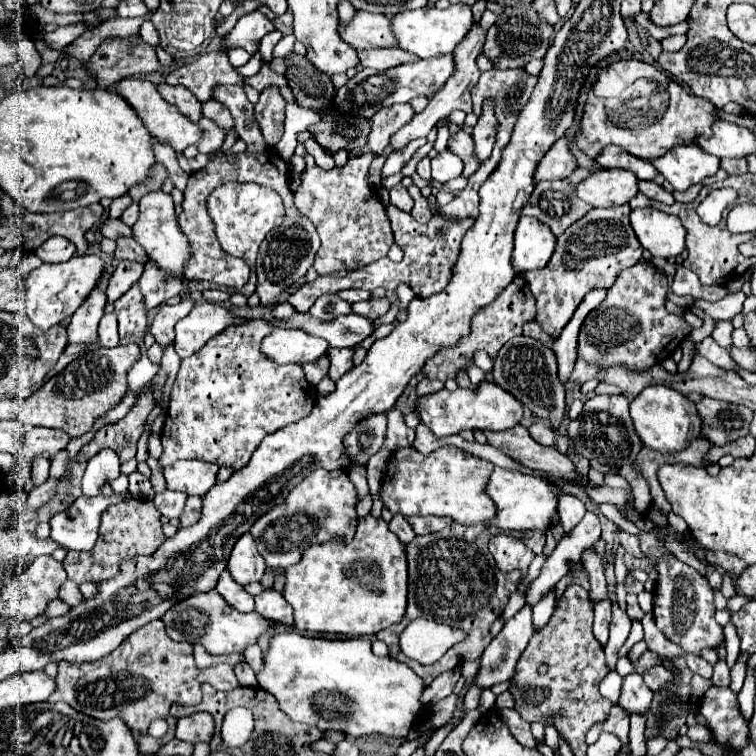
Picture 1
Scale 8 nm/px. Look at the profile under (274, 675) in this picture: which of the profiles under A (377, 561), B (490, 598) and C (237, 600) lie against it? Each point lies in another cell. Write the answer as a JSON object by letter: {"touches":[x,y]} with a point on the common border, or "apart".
{"A":{"touches":[359,637]},"B":{"touches":[414,672]},"C":"apart"}

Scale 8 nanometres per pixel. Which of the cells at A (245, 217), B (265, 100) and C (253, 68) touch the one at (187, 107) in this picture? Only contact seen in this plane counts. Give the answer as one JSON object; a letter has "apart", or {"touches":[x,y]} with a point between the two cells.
{"A":"apart","B":"apart","C":"apart"}

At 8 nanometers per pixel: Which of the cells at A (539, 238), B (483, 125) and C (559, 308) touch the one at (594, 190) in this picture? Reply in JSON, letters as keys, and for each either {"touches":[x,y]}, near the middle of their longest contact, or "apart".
{"A":"apart","B":"apart","C":{"touches":[611,206]}}

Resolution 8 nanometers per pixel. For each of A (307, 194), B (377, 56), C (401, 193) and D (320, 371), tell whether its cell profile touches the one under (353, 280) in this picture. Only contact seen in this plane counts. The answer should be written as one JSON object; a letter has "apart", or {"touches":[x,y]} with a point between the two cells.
{"A":{"touches":[352,269]},"B":"apart","C":{"touches":[399,208]},"D":"apart"}

